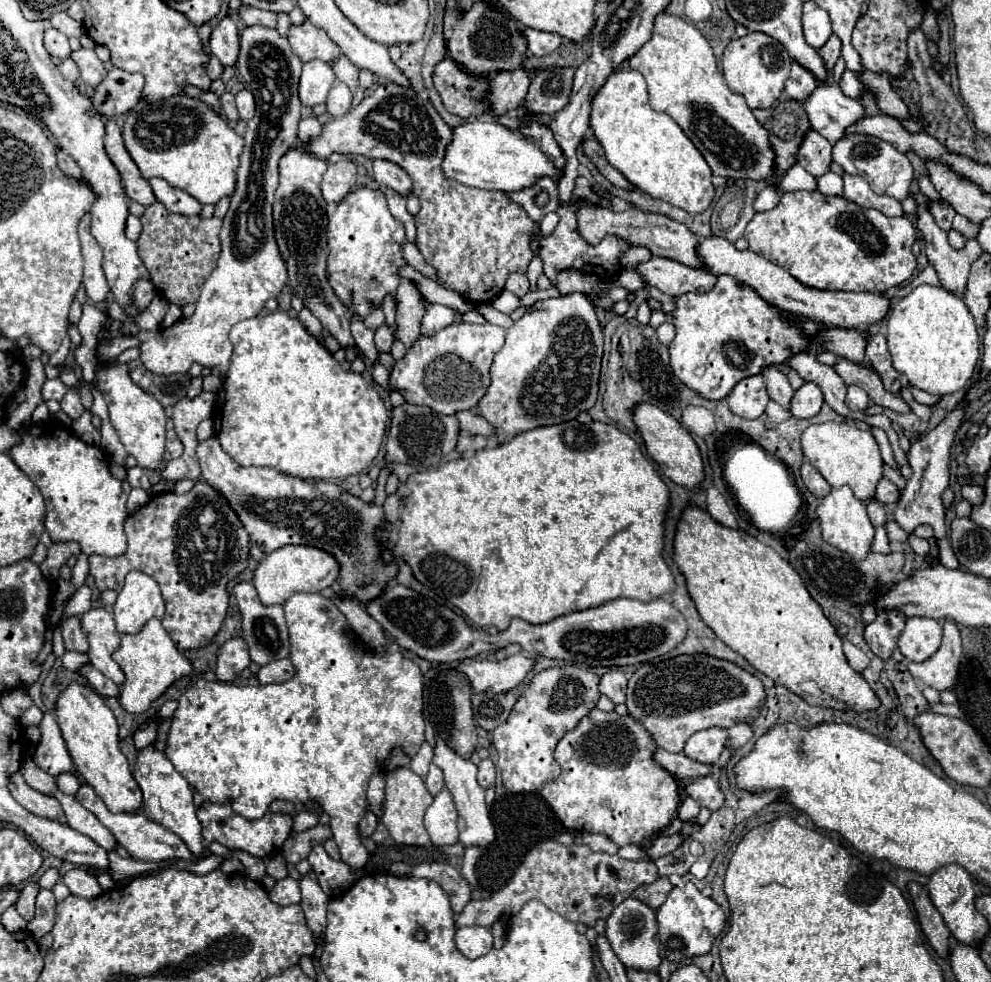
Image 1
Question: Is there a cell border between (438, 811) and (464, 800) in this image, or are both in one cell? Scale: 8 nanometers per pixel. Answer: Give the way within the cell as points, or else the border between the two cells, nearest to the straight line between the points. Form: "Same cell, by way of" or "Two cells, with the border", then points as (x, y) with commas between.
Two cells, with the border (445, 787), (447, 787), (447, 790), (449, 790), (449, 792), (451, 792), (452, 794), (453, 802), (455, 803), (455, 808), (458, 814), (458, 843)

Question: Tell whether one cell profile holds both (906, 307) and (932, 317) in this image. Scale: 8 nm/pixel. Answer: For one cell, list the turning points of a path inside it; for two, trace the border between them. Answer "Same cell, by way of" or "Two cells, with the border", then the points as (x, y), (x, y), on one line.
Same cell, by way of (908, 302), (917, 312), (924, 312)

